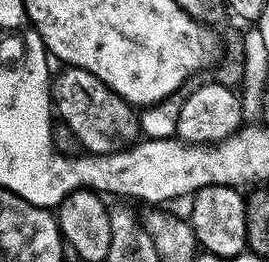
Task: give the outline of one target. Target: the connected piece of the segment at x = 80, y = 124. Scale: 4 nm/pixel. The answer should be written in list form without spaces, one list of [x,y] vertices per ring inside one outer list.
[[[64,67],[61,70],[61,73],[57,77],[55,74],[50,81],[54,113],[59,120],[66,123],[66,127],[70,127],[70,131],[74,131],[74,135],[78,135],[81,146],[89,154],[117,153],[136,144],[142,133],[142,125],[138,120],[137,110],[133,106],[126,104],[114,91],[110,91],[110,87],[106,87],[106,83],[102,83],[94,75],[90,75],[90,71],[75,67]]]

